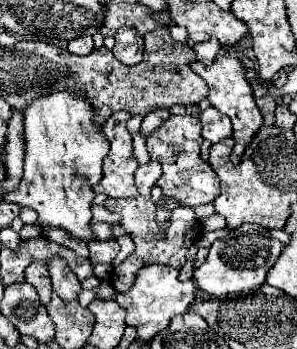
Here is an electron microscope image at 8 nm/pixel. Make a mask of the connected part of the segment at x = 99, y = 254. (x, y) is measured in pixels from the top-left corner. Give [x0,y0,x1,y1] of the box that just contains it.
[88,239,120,263]

